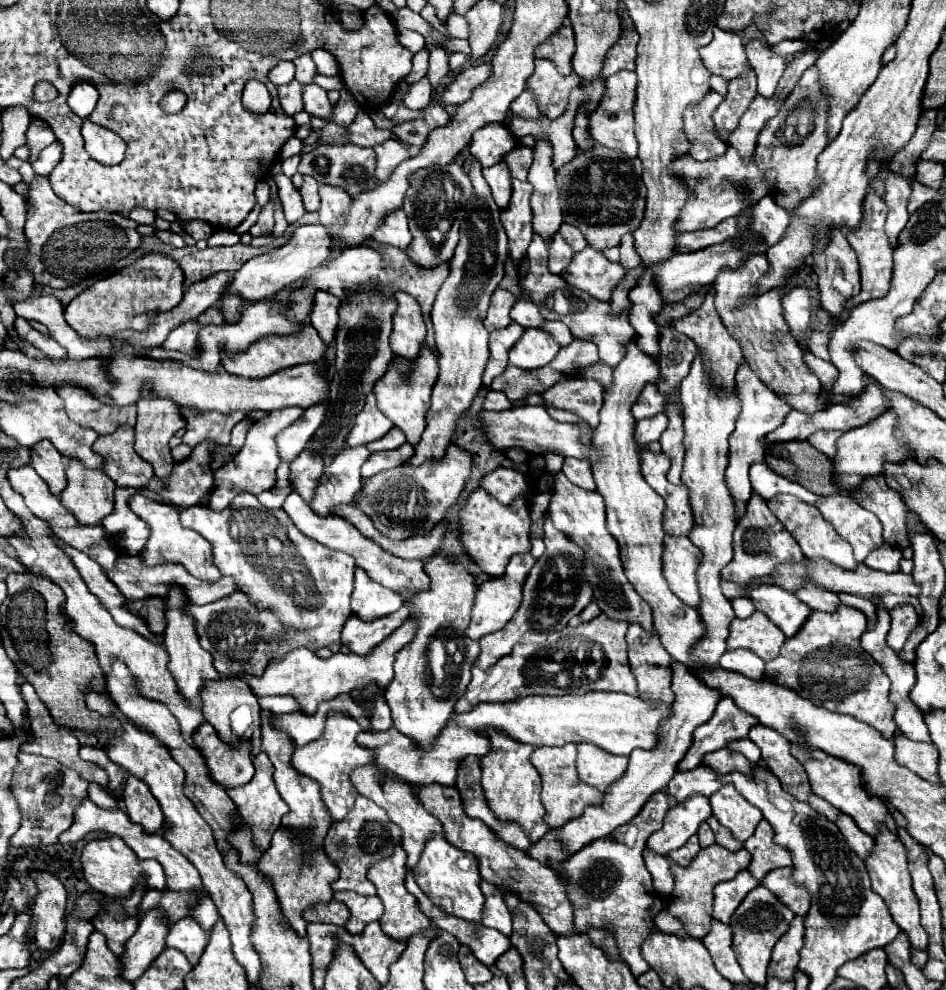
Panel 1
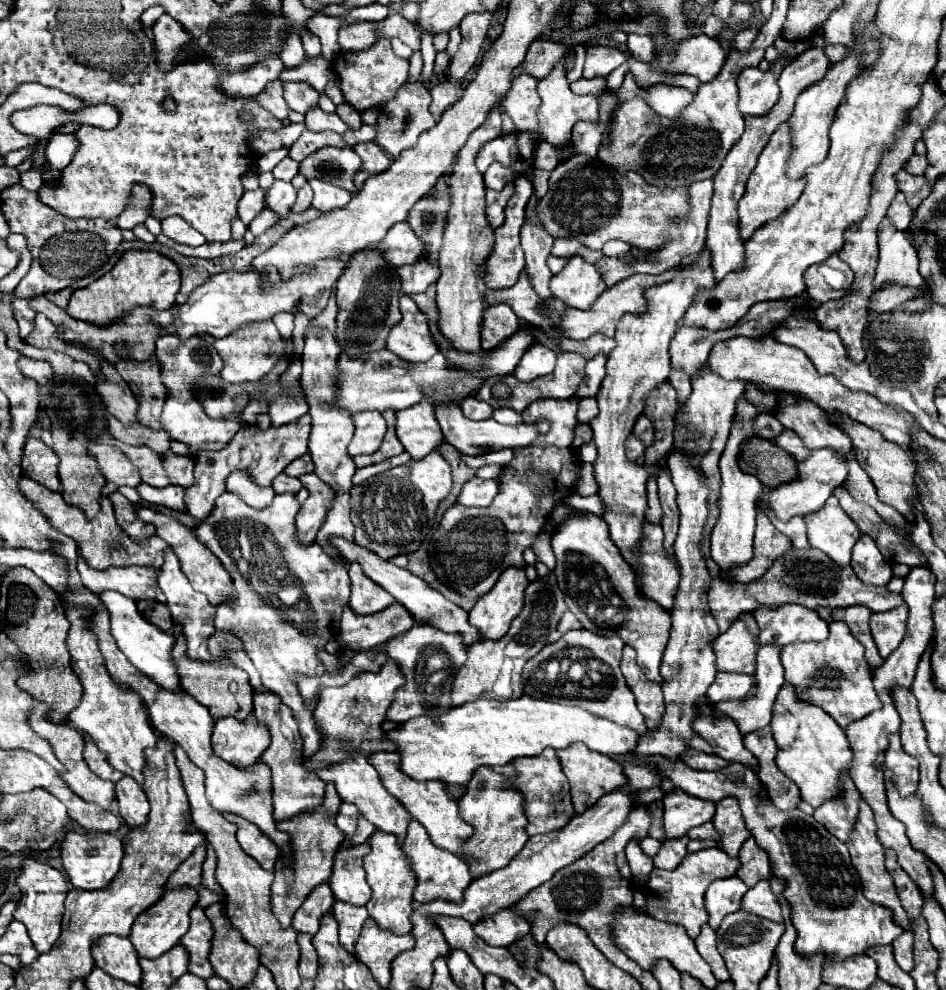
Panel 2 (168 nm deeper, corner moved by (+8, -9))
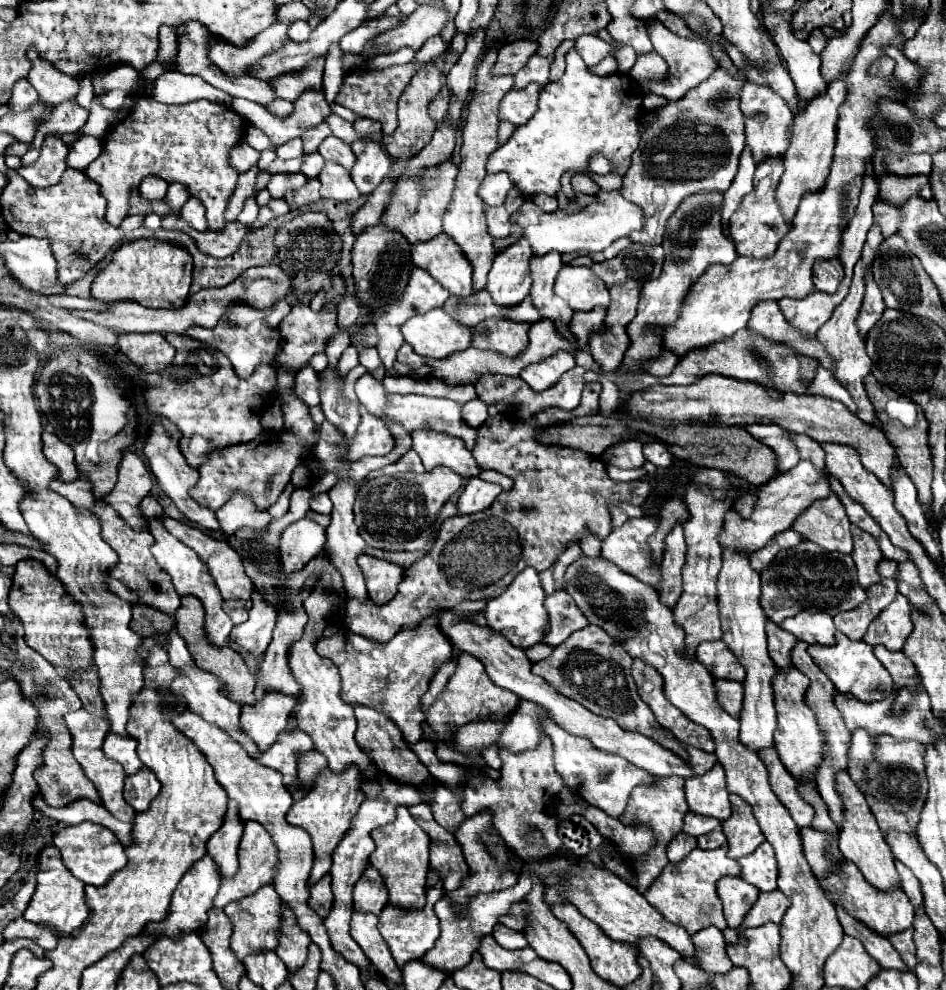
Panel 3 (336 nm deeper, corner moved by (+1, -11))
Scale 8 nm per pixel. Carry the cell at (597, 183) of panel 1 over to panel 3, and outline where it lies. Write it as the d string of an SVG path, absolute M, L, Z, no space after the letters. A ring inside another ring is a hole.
M600 190L596 198L578 194L578 202L570 204L566 210L556 210L552 214L542 212L536 204L524 202L514 214L512 214L512 234L504 240L496 240L496 252L504 250L504 246L510 246L512 242L526 238L532 246L534 256L544 256L550 250L566 254L566 252L578 252L578 254L594 254L608 248L614 240L628 236L632 230L642 230L644 216L642 210L620 198L620 192L606 192Z

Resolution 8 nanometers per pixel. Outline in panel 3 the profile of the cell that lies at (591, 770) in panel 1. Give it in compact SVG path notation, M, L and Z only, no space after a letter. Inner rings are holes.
M544 722L544 732L552 738L554 744L554 764L556 772L562 776L568 788L574 790L574 794L582 796L586 802L602 808L606 814L618 818L628 802L628 796L632 788L640 784L652 784L654 776L632 766L630 762L624 762L624 758L614 754L604 754L592 746L586 738L572 736L566 730L562 730L554 722Z

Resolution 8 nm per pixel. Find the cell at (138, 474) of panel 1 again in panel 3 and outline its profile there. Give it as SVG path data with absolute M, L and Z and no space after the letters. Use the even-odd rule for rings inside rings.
M126 450L118 468L118 484L104 498L120 516L134 528L144 530L146 520L140 512L140 502L152 490L152 474L146 468L144 460L134 452Z

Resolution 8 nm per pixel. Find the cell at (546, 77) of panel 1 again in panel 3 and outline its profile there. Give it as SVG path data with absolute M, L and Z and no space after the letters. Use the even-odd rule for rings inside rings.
M528 84L524 90L510 90L500 102L500 120L508 120L516 126L526 124L536 112L538 94L538 84Z

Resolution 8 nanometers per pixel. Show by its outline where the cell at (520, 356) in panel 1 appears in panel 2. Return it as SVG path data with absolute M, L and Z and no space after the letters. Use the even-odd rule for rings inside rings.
M533 344L533 348L525 352L525 356L521 358L521 364L517 364L513 374L521 382L531 382L533 378L551 374L555 370L555 360L557 360L557 354L551 348L543 344Z

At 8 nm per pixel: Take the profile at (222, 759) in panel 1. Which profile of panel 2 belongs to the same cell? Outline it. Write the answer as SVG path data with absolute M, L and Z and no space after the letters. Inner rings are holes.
M221 718L213 728L213 752L237 768L255 764L269 746L269 732L257 720L239 722L235 718Z

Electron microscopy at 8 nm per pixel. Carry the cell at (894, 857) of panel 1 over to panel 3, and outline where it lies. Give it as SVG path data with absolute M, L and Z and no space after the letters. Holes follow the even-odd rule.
M840 774L836 778L836 788L840 790L840 798L844 798L844 830L840 830L838 846L846 860L854 862L864 878L876 886L878 890L890 890L900 884L900 876L894 866L894 856L890 852L890 846L884 840L884 834L880 834L880 826L876 826L876 818L872 818L872 810L868 810L868 802L860 788L848 778L848 774Z

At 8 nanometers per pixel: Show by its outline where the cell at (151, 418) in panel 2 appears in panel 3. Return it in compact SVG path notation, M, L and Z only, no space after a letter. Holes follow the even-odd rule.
M120 334L120 352L124 352L144 372L162 372L174 358L174 348L162 334Z

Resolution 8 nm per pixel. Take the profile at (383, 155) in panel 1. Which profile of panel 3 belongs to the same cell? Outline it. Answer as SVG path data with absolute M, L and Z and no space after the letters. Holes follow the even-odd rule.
M356 140L352 144L352 150L356 154L356 164L350 170L352 180L358 186L360 194L368 196L382 182L392 166L392 160L382 144L374 140Z

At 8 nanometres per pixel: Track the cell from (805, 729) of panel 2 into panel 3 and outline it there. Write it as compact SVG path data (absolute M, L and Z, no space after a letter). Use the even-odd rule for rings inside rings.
M792 666L792 670L776 668L774 706L776 706L776 714L778 714L778 728L774 732L774 740L776 740L776 752L778 752L780 760L784 762L786 770L796 778L814 780L816 768L822 762L820 750L824 746L824 734L822 734L820 726L816 724L814 712L804 702L804 694L808 690L808 684L810 684L810 680L804 674L800 674L794 666Z

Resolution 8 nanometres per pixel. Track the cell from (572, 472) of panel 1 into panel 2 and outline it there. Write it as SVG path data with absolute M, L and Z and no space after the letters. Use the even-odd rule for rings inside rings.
M581 464L581 472L579 472L579 478L573 484L573 490L579 496L591 496L591 494L597 492L597 484L593 480L593 466L591 464Z

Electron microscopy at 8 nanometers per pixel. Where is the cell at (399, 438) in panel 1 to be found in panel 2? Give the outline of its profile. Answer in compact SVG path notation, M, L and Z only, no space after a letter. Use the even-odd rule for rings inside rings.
M387 410L383 414L385 414L385 420L387 420L387 434L383 438L383 444L381 444L381 448L377 452L373 452L369 456L357 456L357 458L353 458L353 462L355 462L357 468L367 466L367 464L375 464L375 462L381 462L381 460L387 460L387 458L391 458L395 454L401 454L405 450L401 446L401 442L397 440L397 436L393 434L393 416L395 416L395 412Z

